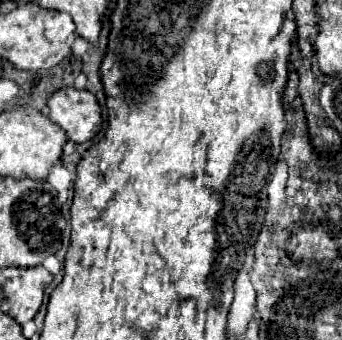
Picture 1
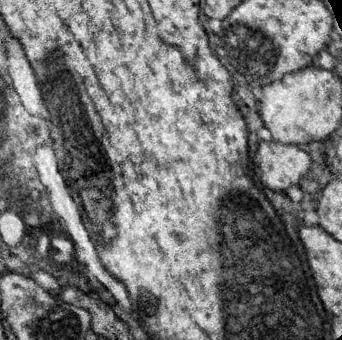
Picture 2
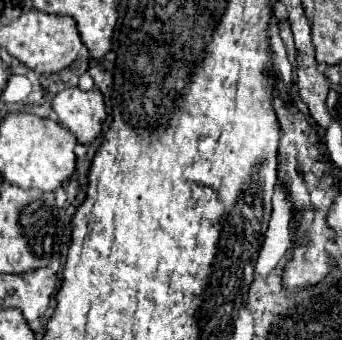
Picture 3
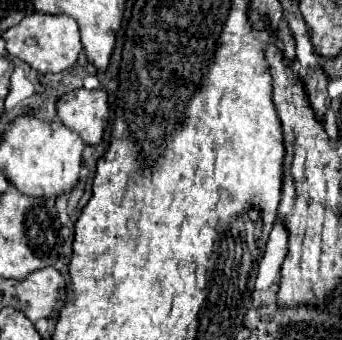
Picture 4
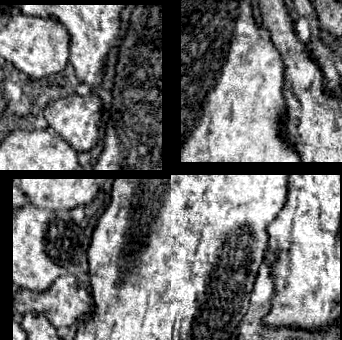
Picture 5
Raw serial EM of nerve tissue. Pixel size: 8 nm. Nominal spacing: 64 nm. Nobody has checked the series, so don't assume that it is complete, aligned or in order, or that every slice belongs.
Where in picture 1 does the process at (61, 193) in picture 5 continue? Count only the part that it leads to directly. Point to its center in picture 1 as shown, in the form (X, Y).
(19, 143)

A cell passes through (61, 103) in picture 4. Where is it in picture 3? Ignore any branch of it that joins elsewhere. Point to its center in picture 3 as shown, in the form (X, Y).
(83, 113)

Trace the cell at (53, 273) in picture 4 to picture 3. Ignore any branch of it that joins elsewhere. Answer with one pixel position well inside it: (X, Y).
(31, 293)

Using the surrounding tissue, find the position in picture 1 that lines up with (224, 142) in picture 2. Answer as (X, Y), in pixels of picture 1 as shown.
(111, 163)

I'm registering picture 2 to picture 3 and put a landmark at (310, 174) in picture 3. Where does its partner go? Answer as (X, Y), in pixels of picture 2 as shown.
(54, 245)

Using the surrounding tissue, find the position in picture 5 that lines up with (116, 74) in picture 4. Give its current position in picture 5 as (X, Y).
(103, 83)

